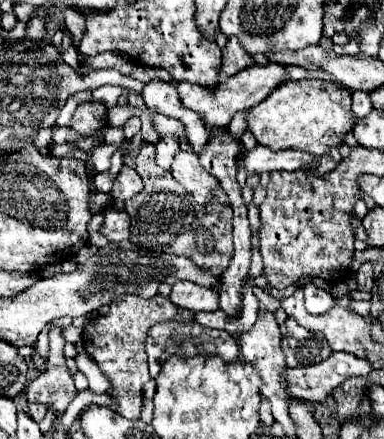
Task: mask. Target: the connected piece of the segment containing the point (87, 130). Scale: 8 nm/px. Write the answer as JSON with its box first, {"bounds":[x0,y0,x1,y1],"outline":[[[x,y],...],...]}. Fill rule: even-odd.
{"bounds":[68,101,108,137],"outline":[[[86,101],[76,107],[74,117],[68,123],[82,137],[94,137],[98,131],[108,127],[108,109],[100,101]]]}

